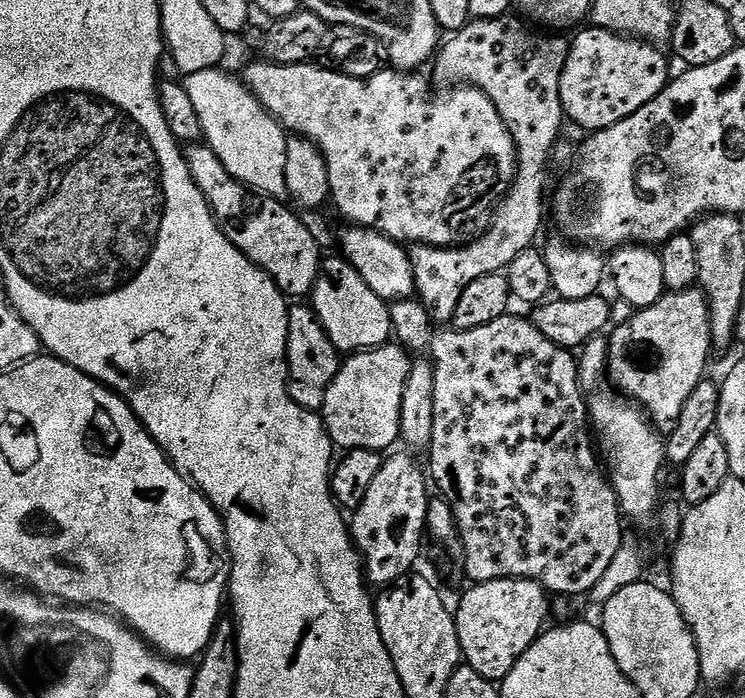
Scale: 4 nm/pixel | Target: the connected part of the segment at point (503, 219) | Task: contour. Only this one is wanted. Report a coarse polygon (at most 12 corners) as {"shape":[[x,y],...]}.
{"shape":[[515,15],[469,20],[434,60],[483,90],[516,181],[479,237],[411,249],[440,326],[474,278],[537,243],[566,124],[570,44]]}

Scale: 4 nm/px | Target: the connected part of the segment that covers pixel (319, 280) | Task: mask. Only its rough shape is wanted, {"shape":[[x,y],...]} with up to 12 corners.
{"shape":[[343,255],[310,293],[341,354],[393,339],[389,305]]}

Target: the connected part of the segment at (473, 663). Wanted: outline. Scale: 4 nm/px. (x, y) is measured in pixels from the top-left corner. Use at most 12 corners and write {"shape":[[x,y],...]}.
{"shape":[[533,580],[468,586],[454,608],[463,663],[503,682],[545,631]]}

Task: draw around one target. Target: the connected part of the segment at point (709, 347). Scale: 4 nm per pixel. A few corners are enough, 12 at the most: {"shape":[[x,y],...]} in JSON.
{"shape":[[699,287],[607,337],[611,387],[674,430],[714,352]]}

